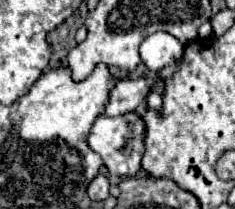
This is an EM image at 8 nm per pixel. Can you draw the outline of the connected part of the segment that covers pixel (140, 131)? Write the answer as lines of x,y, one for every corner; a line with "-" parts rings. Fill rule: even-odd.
126,112
120,116
100,114
90,130
88,144
94,152
102,156
110,174
126,178
126,176
134,176
142,168
140,160
144,156
144,136
146,136
146,124
138,112

